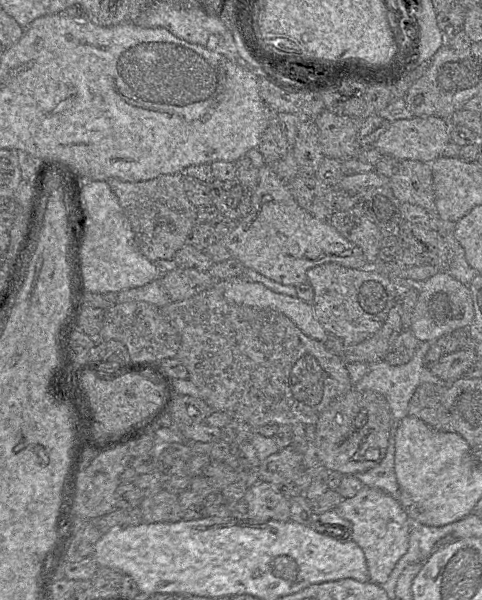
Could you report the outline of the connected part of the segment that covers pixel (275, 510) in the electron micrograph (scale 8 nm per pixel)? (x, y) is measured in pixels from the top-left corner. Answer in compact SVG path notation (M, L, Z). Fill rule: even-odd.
M259 481L247 488L243 497L248 519L256 522L287 521L290 519L289 498L272 484Z

